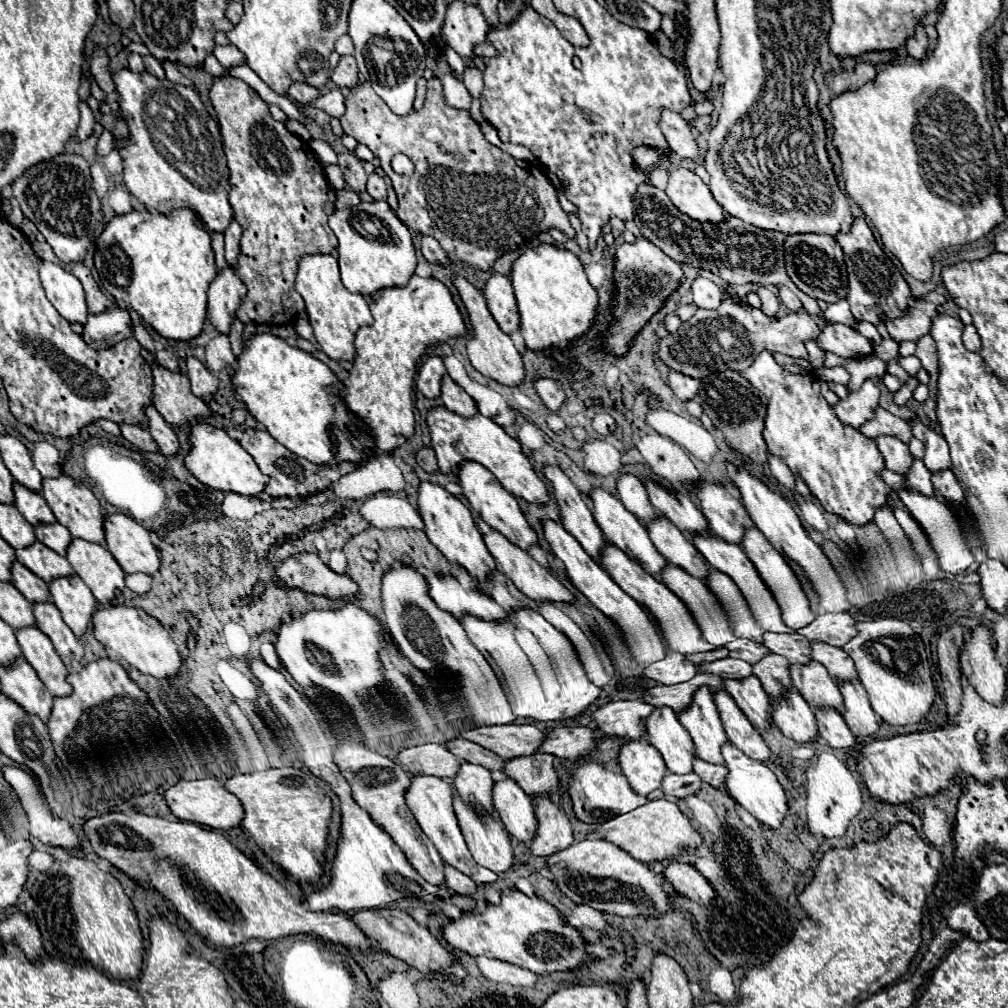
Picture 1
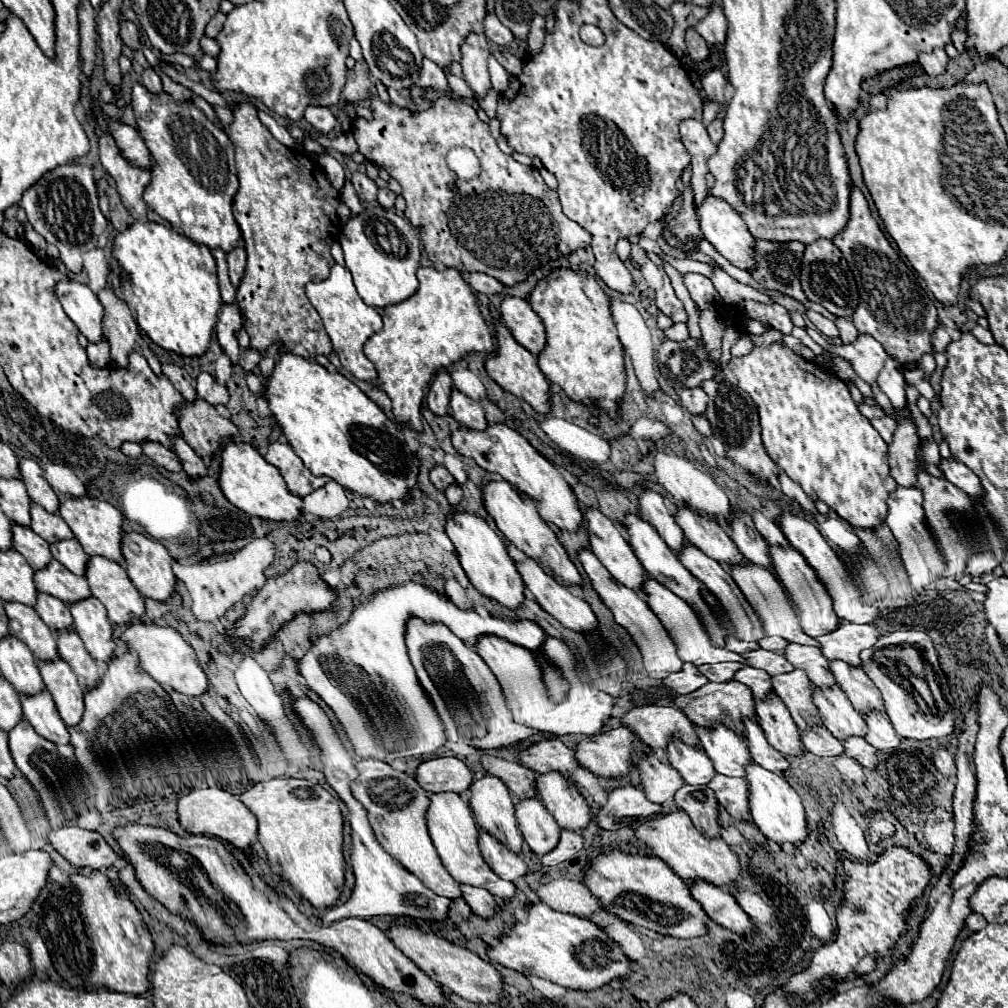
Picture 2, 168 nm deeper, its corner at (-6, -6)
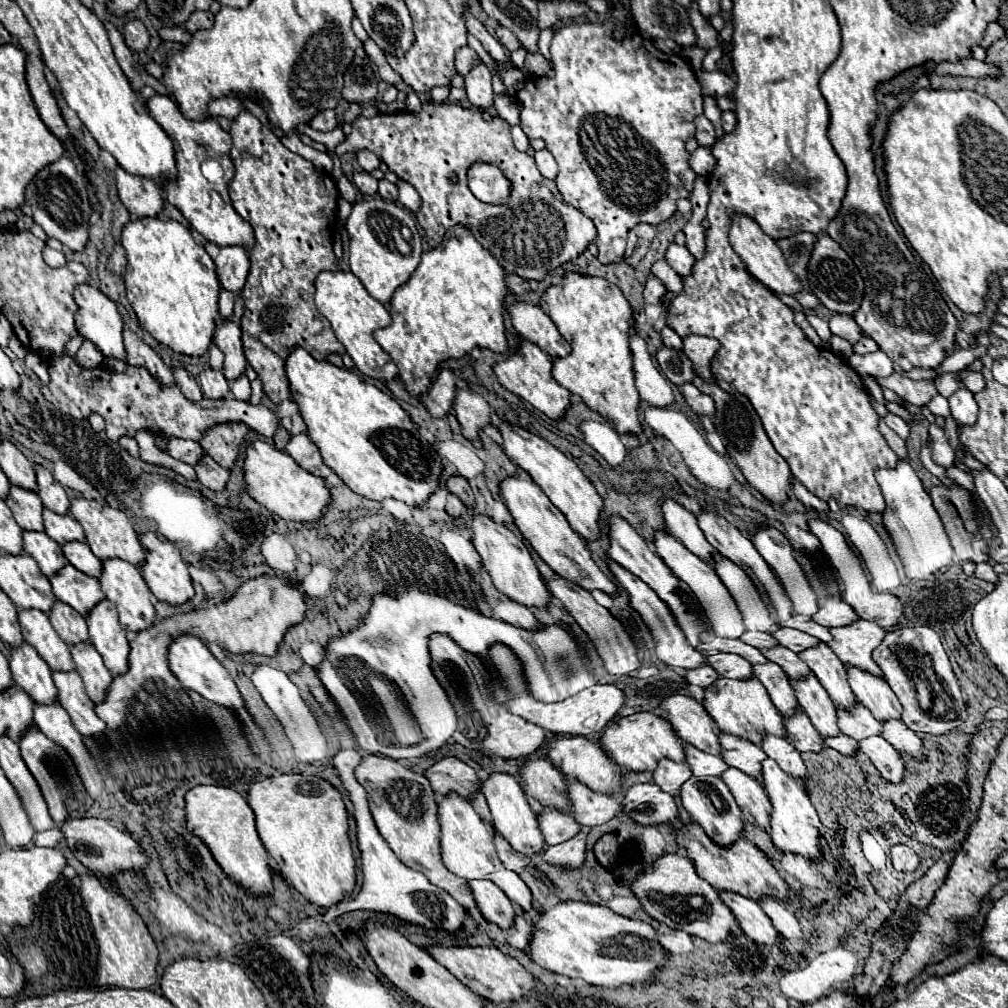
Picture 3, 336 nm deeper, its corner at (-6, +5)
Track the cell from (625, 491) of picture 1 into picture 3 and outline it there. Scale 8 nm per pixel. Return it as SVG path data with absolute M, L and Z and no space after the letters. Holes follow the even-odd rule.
M666 499L662 503L662 513L668 525L668 533L678 541L682 541L694 555L710 563L710 555L714 555L714 547L706 541L702 529L698 527L696 517L672 499Z

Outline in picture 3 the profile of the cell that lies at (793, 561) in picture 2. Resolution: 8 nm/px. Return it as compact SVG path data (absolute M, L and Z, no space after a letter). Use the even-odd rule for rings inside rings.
M828 597L826 603L820 603L820 611L812 619L824 627L844 627L858 621L858 615L846 601Z

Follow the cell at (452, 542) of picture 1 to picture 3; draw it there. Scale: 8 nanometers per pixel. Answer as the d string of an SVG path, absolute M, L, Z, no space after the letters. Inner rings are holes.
M476 515L474 523L472 523L472 539L474 539L476 551L482 557L484 569L492 577L498 591L502 591L512 601L516 601L524 607L546 607L550 603L552 595L530 555L528 545L522 539L518 539L508 527L494 523L486 515Z

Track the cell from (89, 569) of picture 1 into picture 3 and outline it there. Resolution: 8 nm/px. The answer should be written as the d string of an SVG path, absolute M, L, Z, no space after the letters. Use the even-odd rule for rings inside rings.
M106 559L102 575L100 575L100 585L102 585L102 591L106 593L106 599L116 605L116 609L120 613L120 623L128 631L142 631L146 627L152 627L152 623L156 621L152 593L150 593L146 581L142 579L140 571L134 565L126 563L122 559Z

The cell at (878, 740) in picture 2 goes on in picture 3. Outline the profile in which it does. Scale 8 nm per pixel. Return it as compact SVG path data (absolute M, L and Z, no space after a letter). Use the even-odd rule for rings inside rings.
M894 719L886 721L882 737L896 751L900 751L902 755L908 755L910 759L918 759L918 761L926 759L926 749L924 749L922 739L914 731L910 731L902 721L894 721Z

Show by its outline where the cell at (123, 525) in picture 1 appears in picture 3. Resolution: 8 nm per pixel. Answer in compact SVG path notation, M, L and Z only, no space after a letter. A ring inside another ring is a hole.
M156 533L142 535L142 545L146 549L142 577L152 595L168 605L182 605L192 599L194 587L180 549L170 541L162 541Z

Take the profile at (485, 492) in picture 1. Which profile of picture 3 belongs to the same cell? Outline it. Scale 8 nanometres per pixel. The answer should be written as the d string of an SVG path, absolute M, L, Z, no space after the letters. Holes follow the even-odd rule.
M508 477L500 485L500 493L506 501L508 511L514 517L516 527L522 531L524 539L546 561L546 565L554 569L554 573L558 573L566 581L580 585L586 591L600 589L608 595L616 595L616 591L618 591L616 583L608 575L604 575L600 571L600 567L594 563L594 559L590 557L590 551L586 547L586 541L570 527L564 513L554 507L554 503L546 497L546 493L534 481L526 481L520 477Z

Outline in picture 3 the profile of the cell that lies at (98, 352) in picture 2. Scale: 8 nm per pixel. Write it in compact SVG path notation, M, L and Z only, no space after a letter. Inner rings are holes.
M84 341L82 347L78 349L78 353L74 355L76 363L80 367L86 367L86 369L94 369L94 367L100 367L100 363L104 361L104 355L90 343L90 341Z

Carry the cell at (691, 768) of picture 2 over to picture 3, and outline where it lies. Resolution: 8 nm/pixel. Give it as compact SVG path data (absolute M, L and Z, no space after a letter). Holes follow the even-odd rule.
M684 745L686 747L686 763L690 765L694 775L714 775L720 777L722 771L728 769L726 761L720 755L710 755L704 753L692 745Z

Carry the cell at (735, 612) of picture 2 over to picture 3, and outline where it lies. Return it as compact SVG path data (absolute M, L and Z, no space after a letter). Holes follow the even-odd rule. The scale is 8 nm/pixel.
M716 553L714 571L718 573L722 583L728 587L728 591L736 599L738 609L744 615L744 625L748 631L774 633L780 629L780 625L770 617L770 611L766 609L762 597L758 595L758 589L754 587L752 579L738 565L734 565L730 559Z

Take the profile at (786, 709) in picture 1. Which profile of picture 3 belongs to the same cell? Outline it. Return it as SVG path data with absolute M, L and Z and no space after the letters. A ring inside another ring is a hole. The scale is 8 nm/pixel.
M840 733L838 737L828 737L828 739L824 739L824 743L826 743L826 747L832 747L832 749L840 751L840 753L846 755L846 757L856 755L856 751L858 751L858 741L852 739L852 737L848 737L848 735L842 735L842 733Z

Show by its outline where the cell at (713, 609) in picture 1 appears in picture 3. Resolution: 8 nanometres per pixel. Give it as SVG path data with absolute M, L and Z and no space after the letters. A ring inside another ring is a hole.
M754 631L754 633L744 633L740 637L744 643L756 647L756 649L770 649L770 647L776 647L778 641L770 635L770 633L760 633L760 631Z

